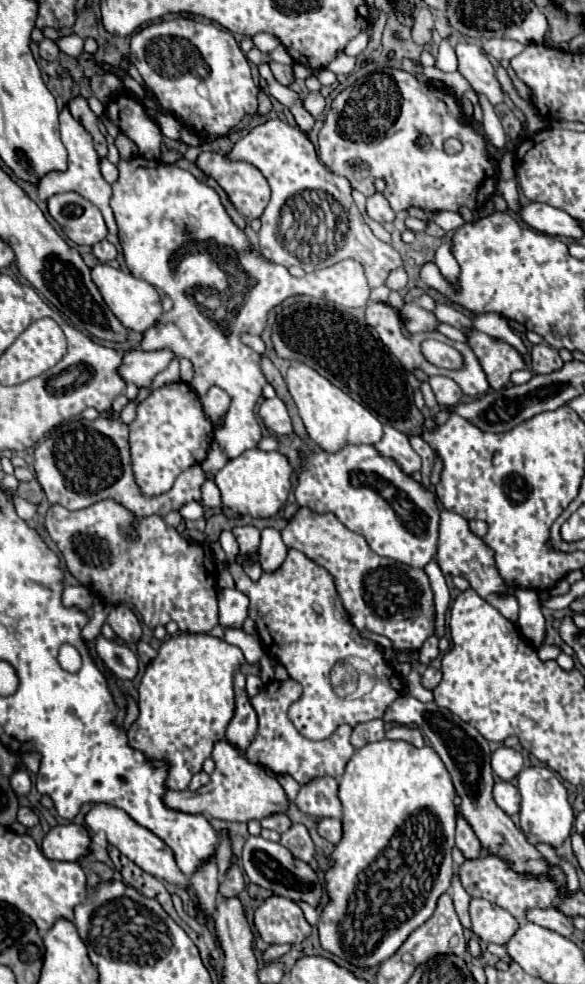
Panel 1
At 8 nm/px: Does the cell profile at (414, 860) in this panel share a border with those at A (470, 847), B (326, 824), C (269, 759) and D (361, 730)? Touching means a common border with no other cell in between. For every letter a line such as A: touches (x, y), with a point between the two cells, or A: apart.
A: touches (454, 831)
B: touches (341, 831)
C: touches (346, 763)
D: touches (369, 742)

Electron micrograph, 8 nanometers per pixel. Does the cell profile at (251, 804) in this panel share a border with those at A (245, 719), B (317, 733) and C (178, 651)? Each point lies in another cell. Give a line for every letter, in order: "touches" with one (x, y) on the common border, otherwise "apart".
A: touches (233, 744)
B: apart
C: touches (213, 745)

